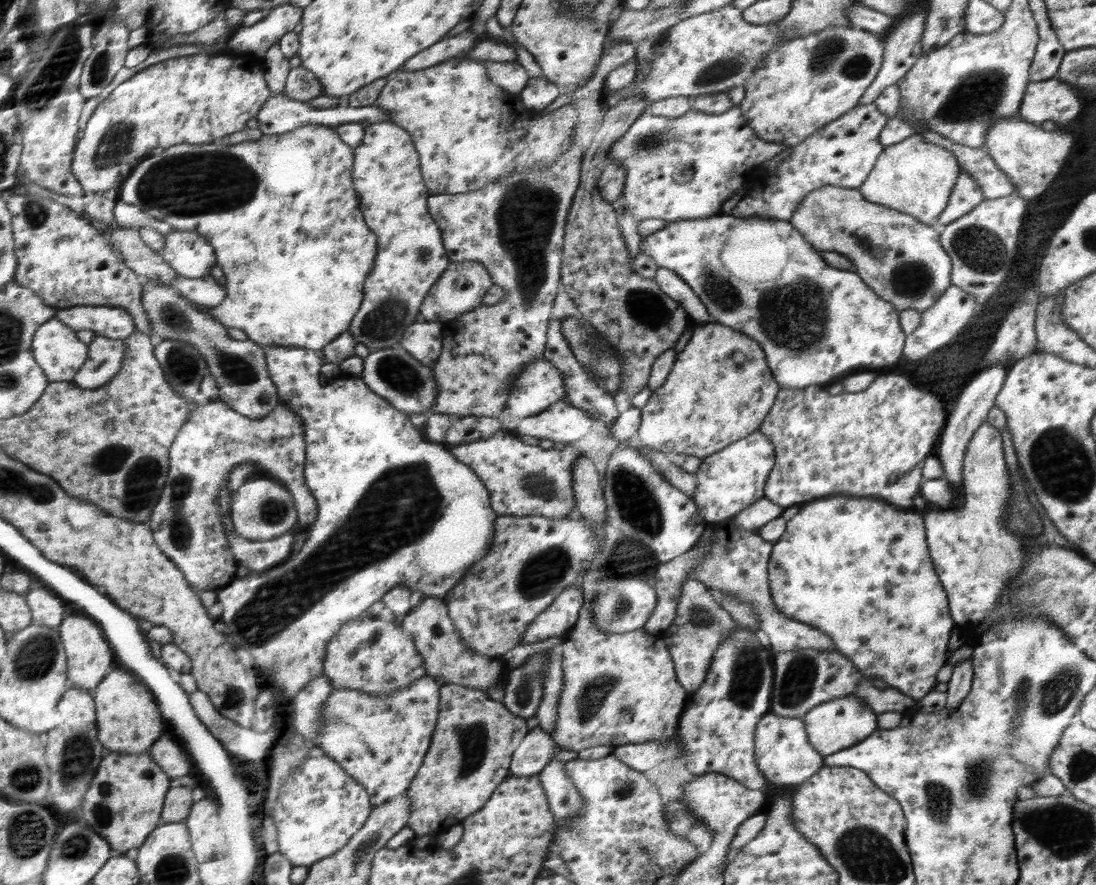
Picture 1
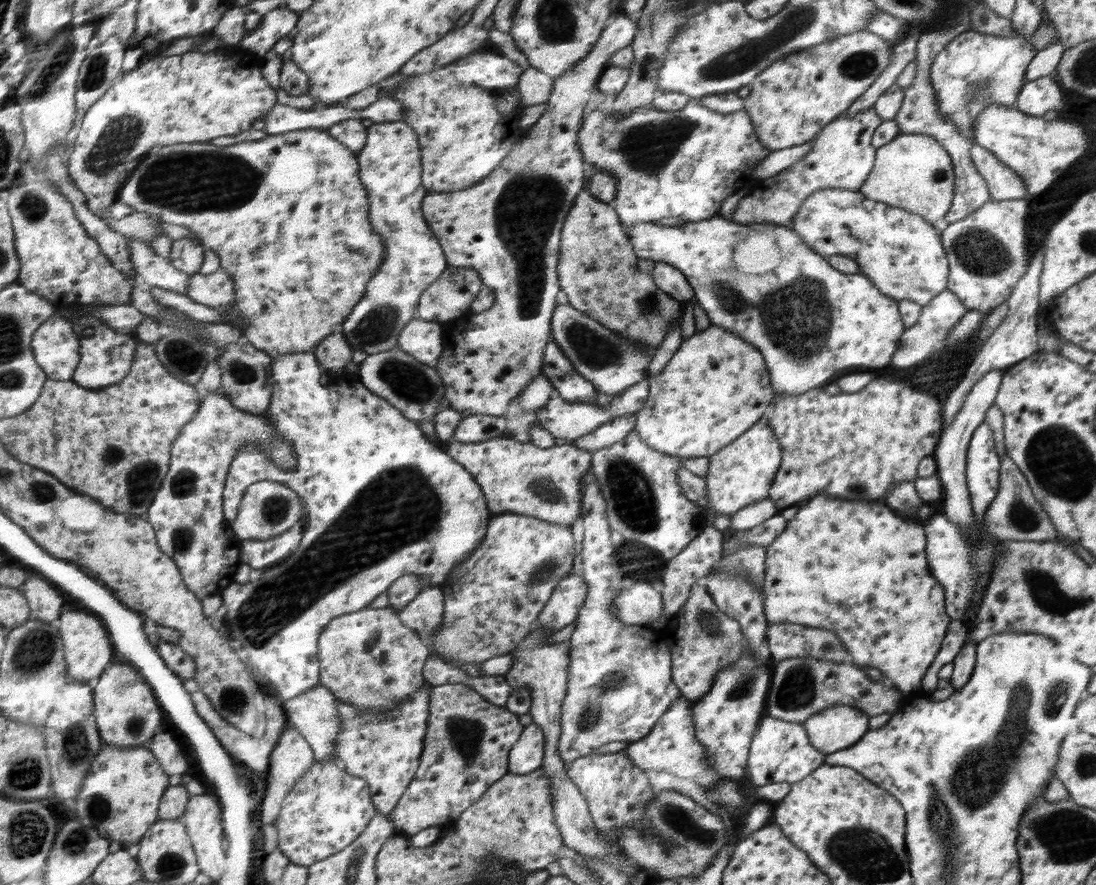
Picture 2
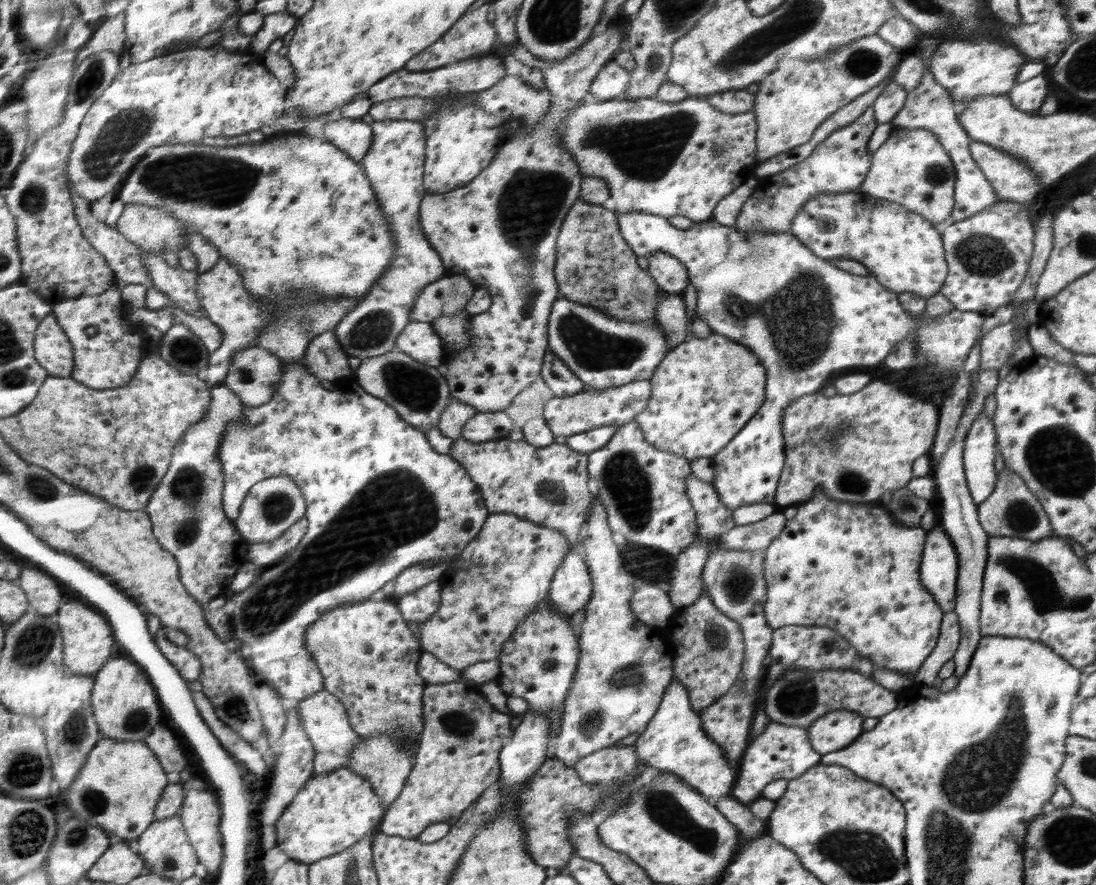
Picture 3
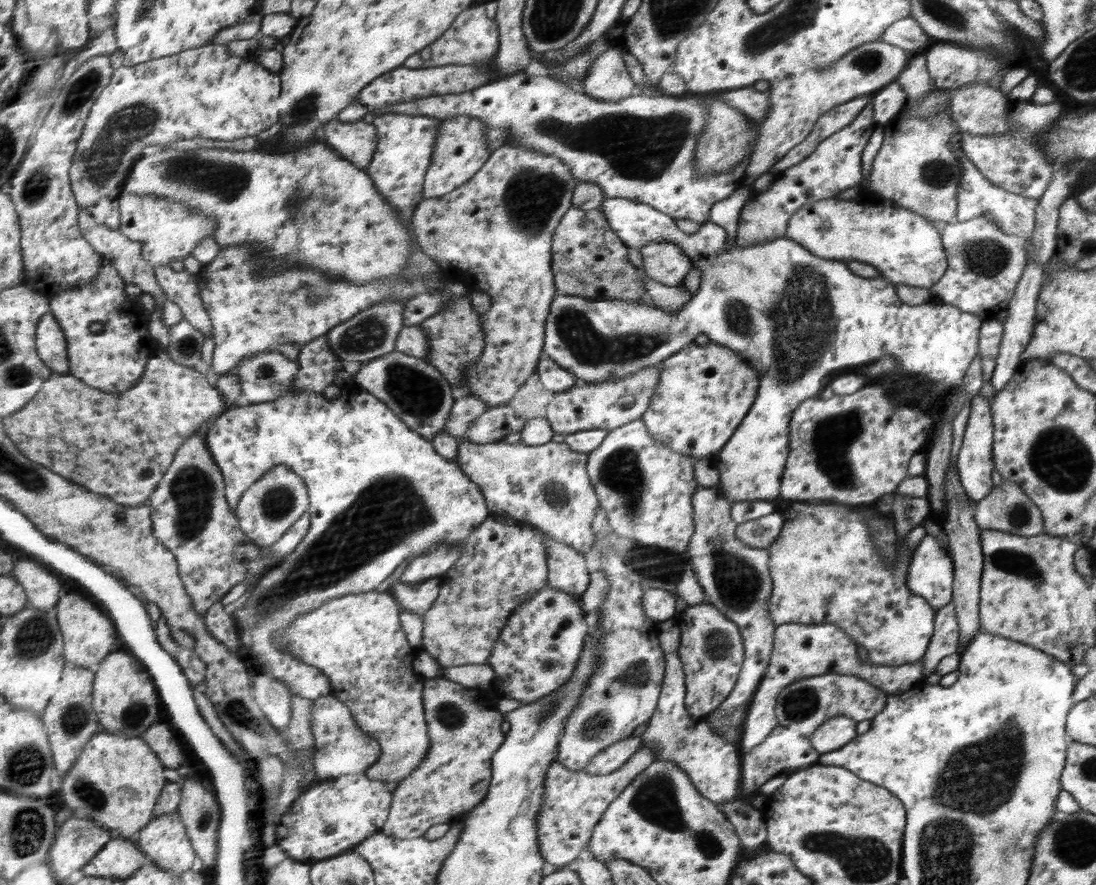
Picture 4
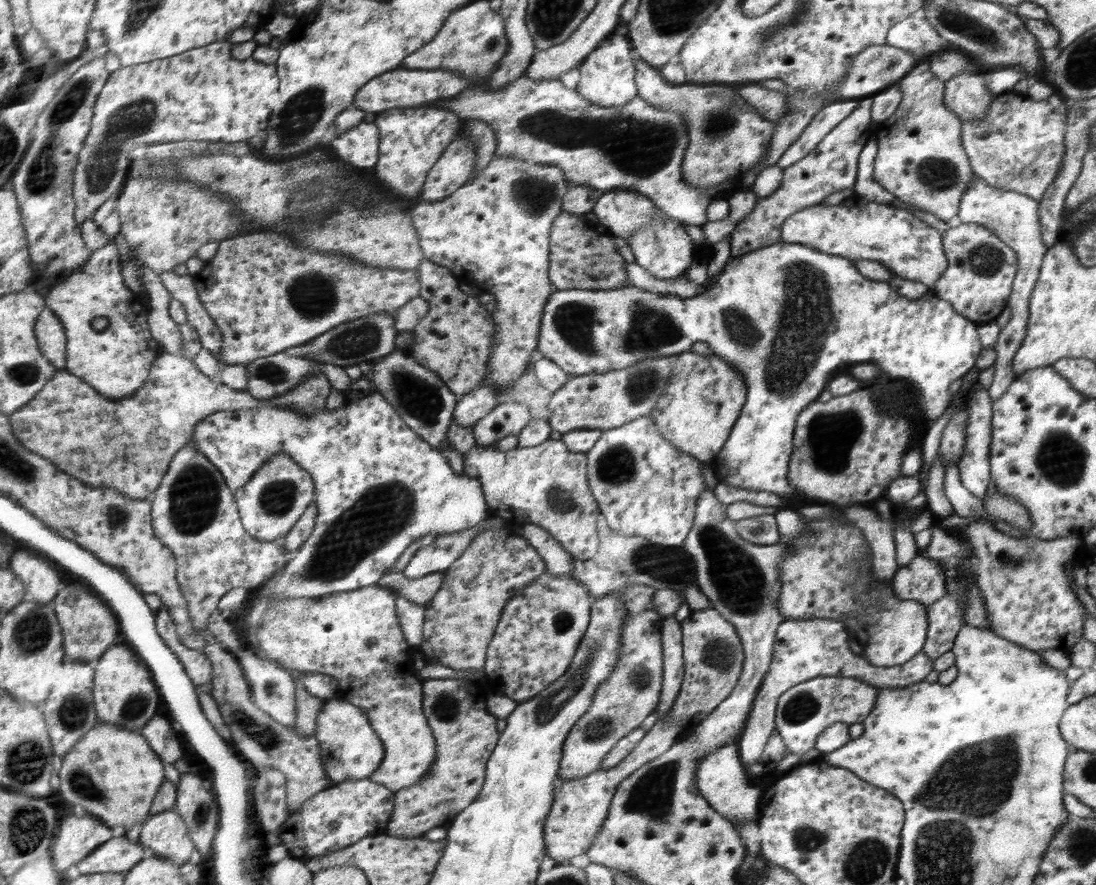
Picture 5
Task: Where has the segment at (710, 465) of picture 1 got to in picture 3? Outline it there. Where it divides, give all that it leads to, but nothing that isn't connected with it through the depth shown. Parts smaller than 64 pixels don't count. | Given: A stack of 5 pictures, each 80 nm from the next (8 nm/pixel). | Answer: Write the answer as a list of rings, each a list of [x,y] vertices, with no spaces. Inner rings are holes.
[[[640,211],[618,213],[623,238],[628,240],[636,254],[670,254],[687,267],[692,285],[698,292],[694,319],[701,318],[709,324],[711,332],[727,335],[750,347],[767,369],[766,402],[760,408],[760,418],[756,418],[756,422],[748,422],[748,426],[744,425],[740,429],[740,438],[733,438],[728,450],[719,450],[712,458],[715,470],[712,484],[722,502],[733,511],[752,503],[774,504],[779,478],[786,467],[783,412],[792,401],[819,392],[820,388],[826,388],[838,376],[854,372],[854,368],[876,366],[896,350],[898,343],[913,330],[917,332],[917,349],[922,365],[940,368],[950,374],[960,373],[984,324],[985,317],[980,316],[980,313],[958,309],[934,320],[929,319],[924,312],[913,317],[904,310],[898,296],[888,291],[878,279],[870,274],[850,274],[830,260],[819,258],[790,232],[744,235],[737,228],[726,227],[714,219],[695,223],[689,230],[680,230],[660,215]],[[758,251],[762,260],[752,260],[750,255]]]

